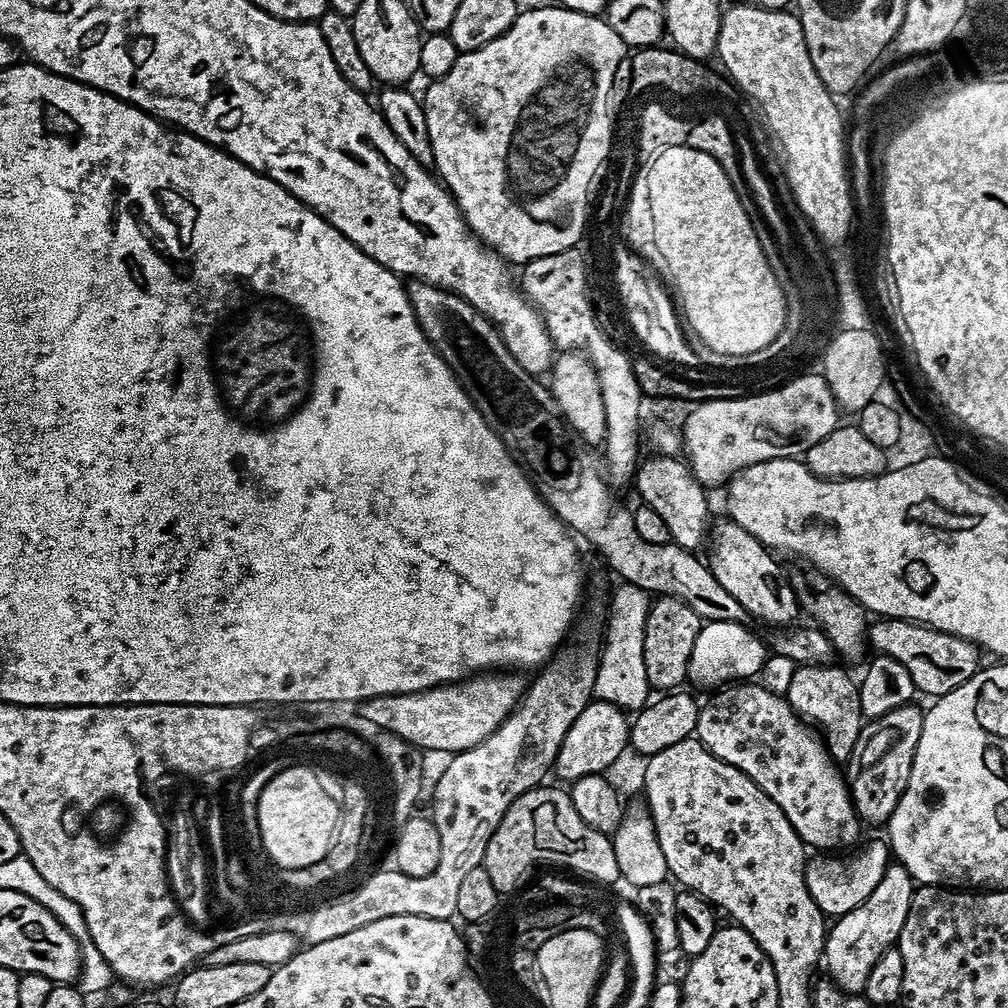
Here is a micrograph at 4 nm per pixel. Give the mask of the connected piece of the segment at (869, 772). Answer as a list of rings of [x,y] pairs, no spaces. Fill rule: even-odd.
[[[903,704],[890,710],[890,714],[869,719],[858,734],[858,742],[854,742],[854,750],[846,761],[846,779],[852,804],[865,825],[887,825],[894,814],[894,806],[898,806],[906,790],[906,782],[910,782],[910,770],[914,766],[918,738],[922,738],[925,713],[918,704]]]

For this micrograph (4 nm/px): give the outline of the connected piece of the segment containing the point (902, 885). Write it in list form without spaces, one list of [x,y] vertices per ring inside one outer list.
[[[892,862],[882,874],[882,880],[870,896],[856,909],[835,917],[836,924],[827,929],[824,938],[823,963],[828,963],[827,975],[837,986],[849,994],[863,993],[866,978],[874,970],[874,962],[882,958],[888,948],[899,941],[902,926],[906,926],[906,914],[910,914],[910,902],[918,885],[912,875],[899,862]]]

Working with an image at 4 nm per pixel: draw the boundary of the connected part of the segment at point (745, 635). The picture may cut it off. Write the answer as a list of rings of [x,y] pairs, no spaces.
[[[709,620],[701,623],[700,633],[694,638],[694,650],[690,654],[688,680],[700,688],[719,690],[733,682],[748,682],[759,677],[756,675],[762,667],[762,685],[772,693],[785,695],[790,688],[790,681],[797,665],[792,659],[776,653],[771,653],[770,658],[764,663],[765,641],[763,644],[754,633],[747,632],[744,626],[743,623],[734,620]]]

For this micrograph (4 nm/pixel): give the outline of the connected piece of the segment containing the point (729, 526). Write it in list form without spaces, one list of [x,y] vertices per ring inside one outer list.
[[[721,518],[710,528],[710,545],[712,553],[706,556],[706,563],[712,569],[714,578],[722,582],[722,586],[738,601],[744,612],[772,626],[788,626],[793,623],[796,615],[802,612],[802,605],[797,599],[797,589],[792,588],[784,568],[779,564],[777,557],[758,542],[742,526],[733,520]]]

